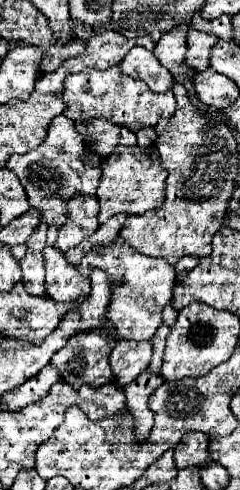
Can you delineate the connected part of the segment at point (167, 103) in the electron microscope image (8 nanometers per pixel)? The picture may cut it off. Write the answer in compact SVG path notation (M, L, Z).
M118 65L100 71L88 67L86 71L68 75L64 81L64 115L72 121L86 121L94 117L104 117L114 125L138 131L142 127L154 127L162 117L170 117L176 111L176 101L172 91L154 93L140 79L130 79L118 71Z

